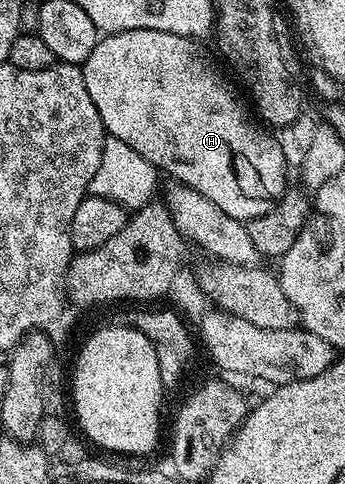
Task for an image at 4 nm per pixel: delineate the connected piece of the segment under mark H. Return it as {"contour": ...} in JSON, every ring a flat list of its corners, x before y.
{"contour":[[162,30,105,35,97,39,90,58,82,65,86,90,90,90,90,98,98,106,105,133,111,139,126,142,161,173,169,172,173,181,189,184,198,194,210,198,218,210,226,210,230,218,247,222,265,216,289,187,290,165,284,161,279,139,253,119,246,104,244,109,227,78,196,44,199,43,193,37]]}

